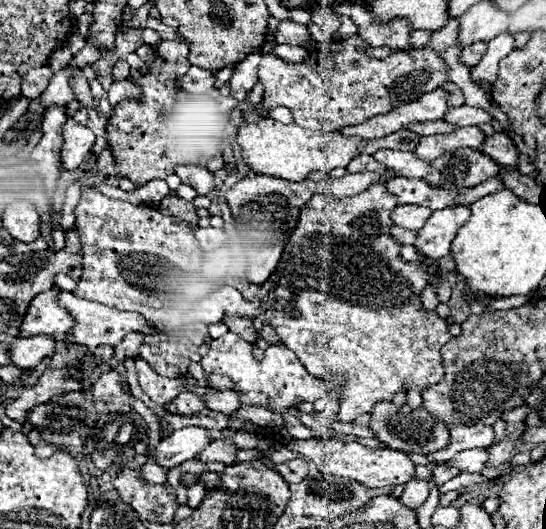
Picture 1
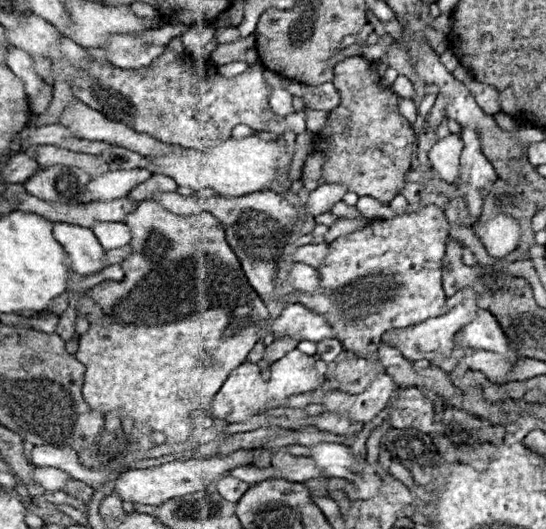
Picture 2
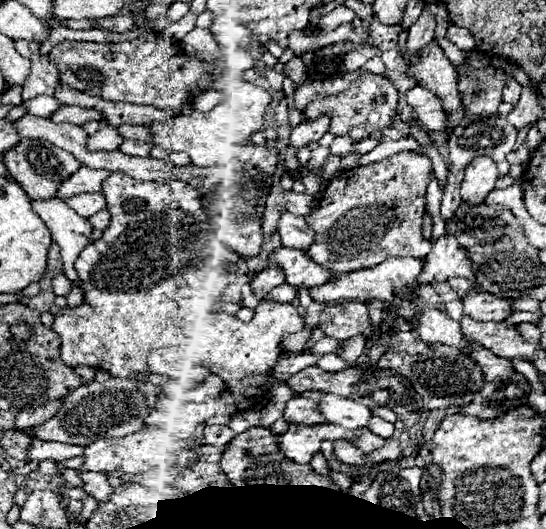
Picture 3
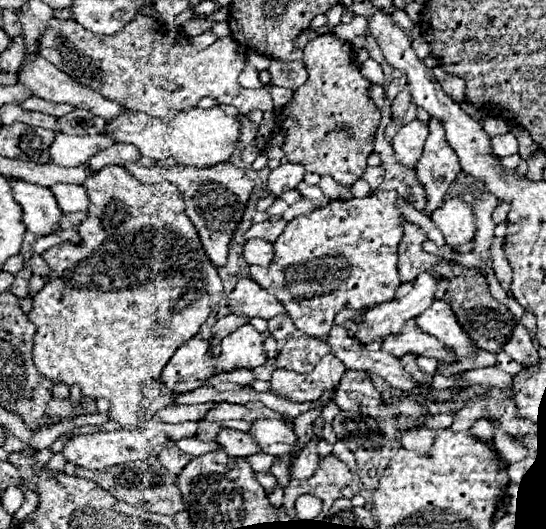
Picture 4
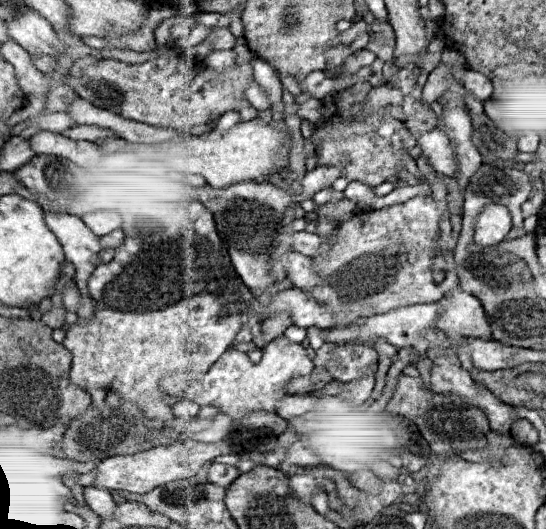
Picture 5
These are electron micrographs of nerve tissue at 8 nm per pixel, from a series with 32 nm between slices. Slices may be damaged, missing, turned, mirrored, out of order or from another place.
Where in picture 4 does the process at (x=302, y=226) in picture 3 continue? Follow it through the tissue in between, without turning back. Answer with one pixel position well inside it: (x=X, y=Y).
(x=258, y=253)

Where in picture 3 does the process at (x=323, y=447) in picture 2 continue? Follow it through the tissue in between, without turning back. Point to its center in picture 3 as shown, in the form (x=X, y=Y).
(x=339, y=411)

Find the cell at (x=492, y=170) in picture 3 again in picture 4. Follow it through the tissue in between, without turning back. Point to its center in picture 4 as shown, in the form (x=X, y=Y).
(x=456, y=218)

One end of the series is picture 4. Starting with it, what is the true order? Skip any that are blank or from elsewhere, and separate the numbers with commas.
4, 2, 1, 5, 3

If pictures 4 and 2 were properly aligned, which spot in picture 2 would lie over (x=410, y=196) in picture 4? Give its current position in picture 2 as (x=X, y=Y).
(x=449, y=210)

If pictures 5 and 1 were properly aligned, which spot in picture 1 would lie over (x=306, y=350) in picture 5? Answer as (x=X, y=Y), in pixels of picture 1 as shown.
(x=206, y=346)

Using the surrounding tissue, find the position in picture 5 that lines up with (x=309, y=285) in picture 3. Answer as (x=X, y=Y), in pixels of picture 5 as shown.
(x=320, y=327)

